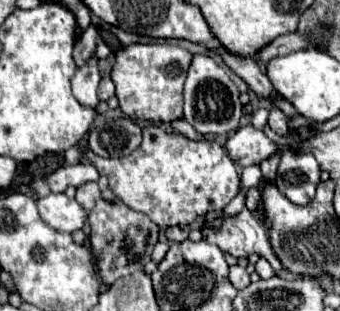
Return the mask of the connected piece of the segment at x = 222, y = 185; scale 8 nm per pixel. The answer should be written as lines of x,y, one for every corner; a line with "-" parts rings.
150,125
144,129
144,139
140,147
128,157
106,161
92,151
88,151
86,157
96,165
100,175
108,177
110,189
120,201
124,201
134,211
146,213
158,227
188,225
194,219
206,215
208,211
222,209
226,203
230,203
232,197
236,197
240,189
240,177
234,169
234,163
218,141
192,141
180,133
170,133
158,125

